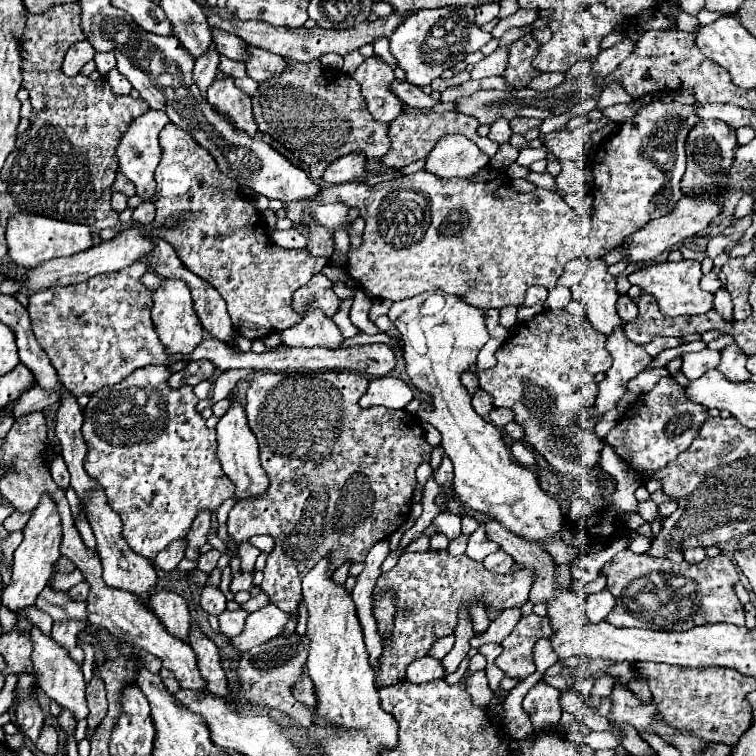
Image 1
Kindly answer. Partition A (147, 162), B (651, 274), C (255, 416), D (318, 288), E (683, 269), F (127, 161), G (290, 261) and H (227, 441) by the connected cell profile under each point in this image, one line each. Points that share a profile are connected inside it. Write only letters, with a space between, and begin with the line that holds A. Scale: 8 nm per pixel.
A F
B E
C
D
G
H

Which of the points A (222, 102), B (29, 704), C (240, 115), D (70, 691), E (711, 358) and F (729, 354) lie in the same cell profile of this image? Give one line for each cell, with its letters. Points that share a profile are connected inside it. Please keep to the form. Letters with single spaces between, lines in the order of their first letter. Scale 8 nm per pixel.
A C
B
D
E
F

